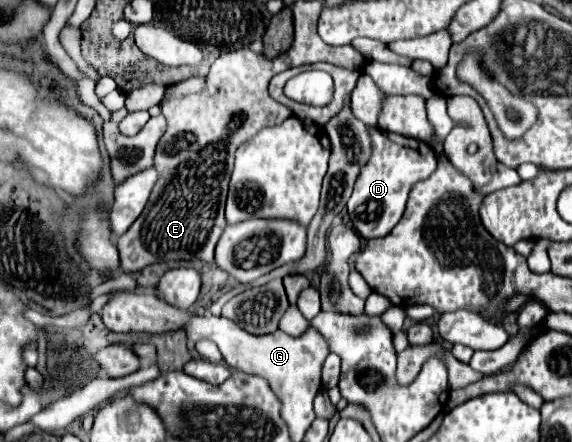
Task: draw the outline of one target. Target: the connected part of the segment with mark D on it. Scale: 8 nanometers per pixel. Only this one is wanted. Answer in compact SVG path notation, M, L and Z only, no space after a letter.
M368 127L368 131L372 139L372 153L356 179L354 193L348 201L348 215L352 219L352 225L364 239L388 235L404 213L412 185L430 177L436 169L436 153L430 145L390 131L382 131L378 127Z

